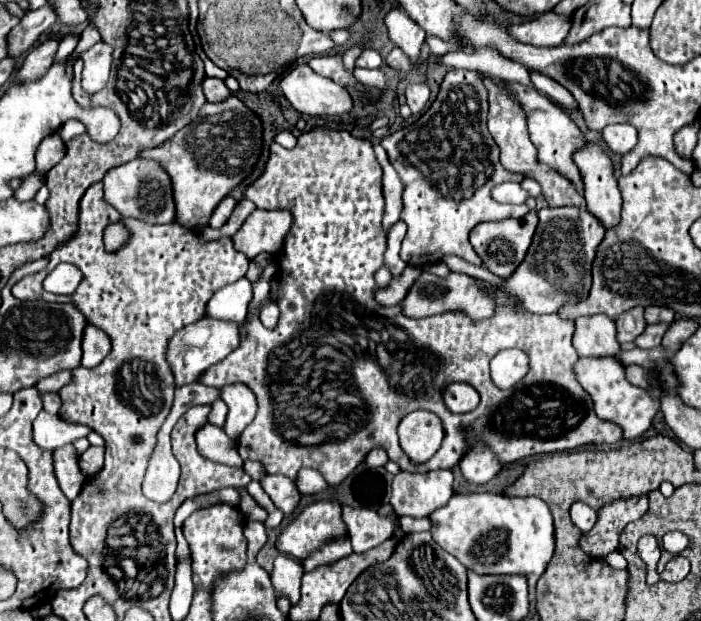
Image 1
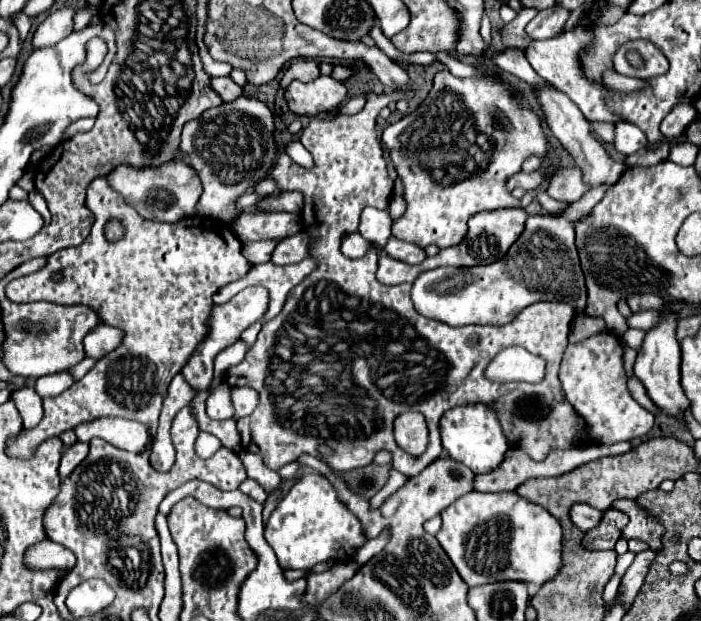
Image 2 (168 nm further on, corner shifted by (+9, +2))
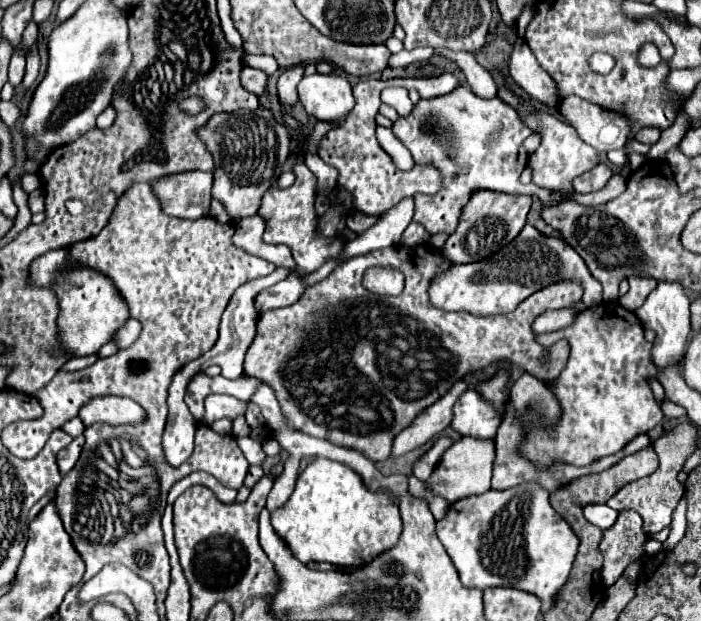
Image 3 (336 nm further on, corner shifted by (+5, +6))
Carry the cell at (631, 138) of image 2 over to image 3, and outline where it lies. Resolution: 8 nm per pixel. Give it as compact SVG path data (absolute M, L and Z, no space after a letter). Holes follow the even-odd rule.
M647 126L647 128L641 128L641 130L635 134L635 140L653 146L653 144L659 140L659 136L661 136L661 130L659 130L659 128L651 128L651 126Z

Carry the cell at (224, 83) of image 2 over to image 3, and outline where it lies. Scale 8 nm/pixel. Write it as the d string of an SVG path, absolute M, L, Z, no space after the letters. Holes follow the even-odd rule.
M245 66L241 70L241 86L247 92L259 96L265 90L265 84L267 84L267 74L263 74L261 70L255 70L255 68L249 68L249 66Z

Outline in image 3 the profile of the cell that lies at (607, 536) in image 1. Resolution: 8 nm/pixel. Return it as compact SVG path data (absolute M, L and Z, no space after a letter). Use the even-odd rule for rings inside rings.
M621 510L615 524L603 532L603 538L599 542L599 550L603 554L603 582L605 586L611 586L617 582L621 572L629 562L641 560L643 542L647 536L641 530L641 516L633 510Z

